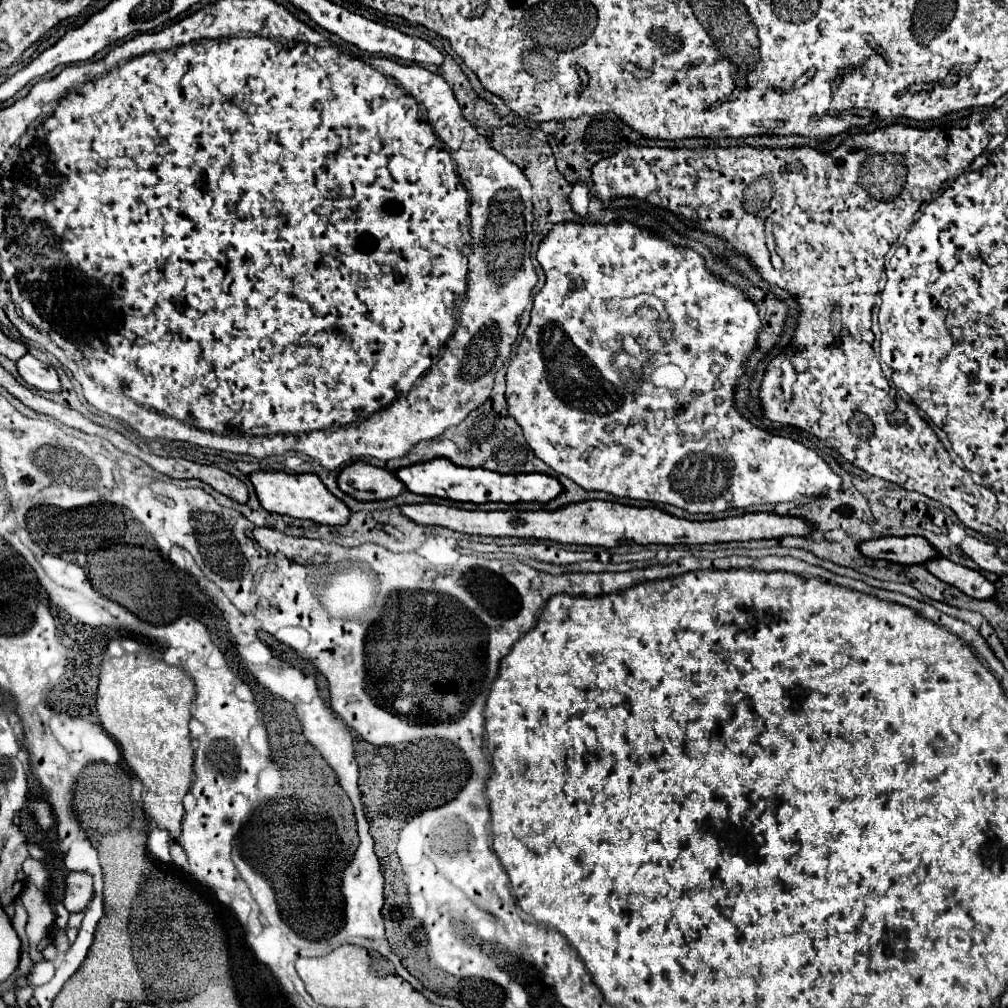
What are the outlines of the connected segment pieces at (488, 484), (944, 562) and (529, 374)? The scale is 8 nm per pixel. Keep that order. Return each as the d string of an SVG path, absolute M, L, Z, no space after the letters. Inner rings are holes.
M433 458L425 464L413 464L409 468L401 468L395 472L397 480L405 484L409 492L423 494L423 496L437 496L455 502L549 502L563 492L563 486L557 478L547 474L499 474L489 470L471 470L471 468L457 468L453 462L445 458Z
M935 556L935 558L927 560L923 566L935 578L959 588L961 592L965 592L971 598L981 598L981 600L985 598L987 600L995 592L993 584L983 574L979 574L977 570L969 570L969 568L965 568L961 564L955 564L951 560L943 558L943 556Z
M621 220L617 224L599 226L599 224L557 224L547 238L541 242L537 260L545 272L545 286L533 300L531 310L531 322L519 342L517 356L509 364L507 372L507 404L509 414L517 420L517 424L523 428L523 436L535 456L549 464L555 472L571 478L585 490L601 490L607 494L613 494L617 498L633 498L633 500L649 500L657 504L673 504L677 508L683 508L691 514L715 514L723 512L727 508L747 508L753 504L777 504L777 502L797 502L805 504L813 498L821 496L833 496L837 488L841 488L841 478L825 464L825 460L805 448L801 442L795 442L791 438L773 436L765 430L759 430L749 420L745 420L733 406L733 396L739 378L743 376L743 364L747 362L749 352L757 344L757 332L761 328L761 320L757 314L755 304L737 288L733 288L727 282L721 282L715 278L707 268L705 260L697 258L697 252L689 248L677 248L671 242L667 242L661 236L655 236L651 230L637 228L629 224L627 220ZM637 294L651 294L665 300L665 308L669 319L665 322L659 320L659 314L651 306L639 306L635 314L621 316L617 312L607 310L607 302L613 298L631 298ZM661 330L672 331L672 338L668 342L661 340Z

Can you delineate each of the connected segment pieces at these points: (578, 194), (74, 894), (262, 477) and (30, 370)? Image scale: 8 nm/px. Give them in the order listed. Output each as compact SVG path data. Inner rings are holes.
M577 182L569 194L569 204L571 204L571 210L585 218L587 216L587 206L589 206L589 190L583 182Z
M71 872L67 876L65 888L65 908L67 912L83 912L93 898L93 878L87 872Z
M257 470L249 474L249 480L255 486L259 502L267 512L285 514L299 520L311 520L317 524L331 524L331 526L345 524L345 520L349 520L351 516L351 510L323 486L317 474L289 474L289 472Z
M25 354L19 362L17 362L17 370L21 374L21 378L37 388L37 390L45 390L45 392L57 392L61 388L57 372L53 368L45 368L35 356Z

